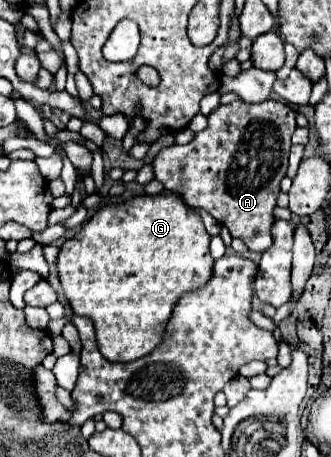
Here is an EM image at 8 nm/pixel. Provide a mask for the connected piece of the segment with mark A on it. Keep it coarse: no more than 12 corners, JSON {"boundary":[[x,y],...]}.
{"boundary":[[234,100],[154,176],[252,252],[272,244],[296,110]]}

